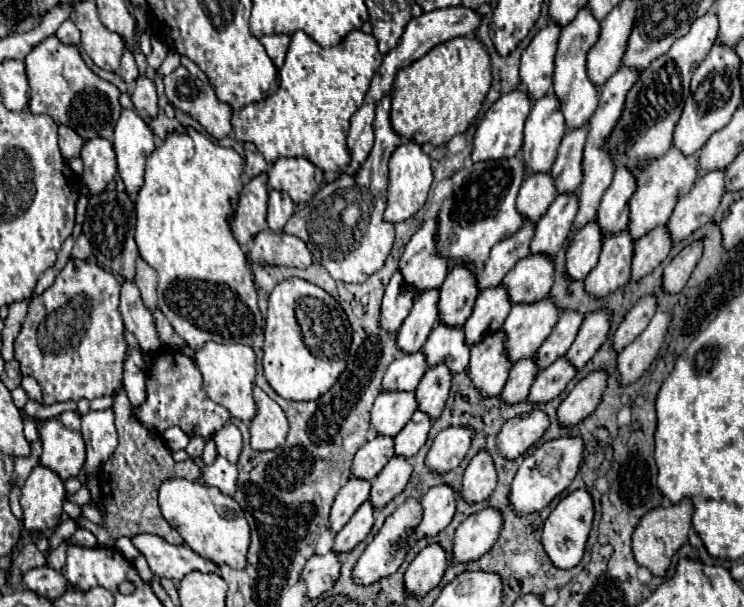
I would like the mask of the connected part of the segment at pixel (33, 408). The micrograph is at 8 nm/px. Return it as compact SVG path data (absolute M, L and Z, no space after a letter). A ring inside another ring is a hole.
M28 400L28 404L24 406L24 412L34 418L34 420L48 420L48 418L58 418L62 412L66 410L74 410L78 412L74 402L60 402L60 404L52 404L52 406L44 406L42 402L36 400Z

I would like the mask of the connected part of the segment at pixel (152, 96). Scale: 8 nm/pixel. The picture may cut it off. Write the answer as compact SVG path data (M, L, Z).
M140 76L136 80L136 86L132 90L132 102L136 106L136 114L144 120L150 122L158 116L158 96L154 82L146 76Z

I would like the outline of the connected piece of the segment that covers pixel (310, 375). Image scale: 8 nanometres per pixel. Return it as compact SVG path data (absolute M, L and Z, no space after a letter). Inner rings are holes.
M288 278L272 290L268 298L268 318L266 318L266 330L264 330L264 362L262 364L264 364L264 376L268 384L282 398L308 402L308 400L318 400L322 394L326 394L346 368L350 344L352 344L352 328L350 328L348 316L342 310L342 306L326 290L302 278ZM300 320L308 320L308 324L312 324L312 330L304 332L304 328L300 326L302 324Z

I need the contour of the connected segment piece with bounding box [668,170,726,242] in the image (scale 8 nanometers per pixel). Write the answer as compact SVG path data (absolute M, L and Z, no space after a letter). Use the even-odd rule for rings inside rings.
M714 170L698 176L694 188L676 204L668 228L672 240L680 242L682 238L688 238L692 232L696 232L700 226L710 222L714 216L724 188L724 170Z

